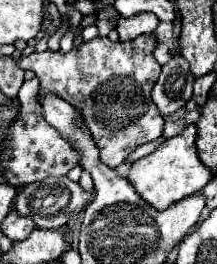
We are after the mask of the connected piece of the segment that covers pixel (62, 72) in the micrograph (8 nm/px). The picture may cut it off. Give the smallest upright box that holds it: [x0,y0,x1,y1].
[18,33,164,169]

